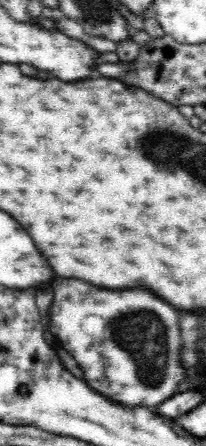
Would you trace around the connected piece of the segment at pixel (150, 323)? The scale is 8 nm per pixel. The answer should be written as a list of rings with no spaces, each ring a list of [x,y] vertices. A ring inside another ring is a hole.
[[[54,279],[50,331],[78,363],[82,381],[122,407],[154,409],[178,393],[188,369],[182,361],[180,313],[148,289],[100,289],[78,279]]]

